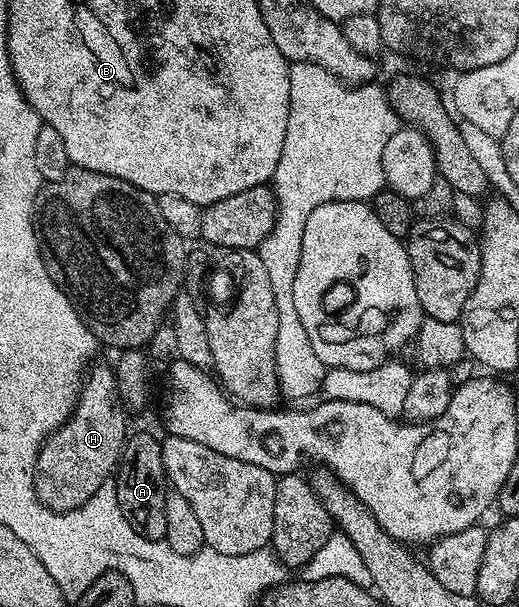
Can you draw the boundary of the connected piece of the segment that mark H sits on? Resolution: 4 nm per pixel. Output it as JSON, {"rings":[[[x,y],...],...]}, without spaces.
{"rings":[[[111,367],[94,368],[85,375],[81,383],[80,398],[76,402],[72,415],[63,426],[56,429],[45,440],[36,459],[36,473],[32,476],[32,485],[36,487],[36,497],[45,509],[50,511],[78,510],[115,473],[116,465],[120,463],[120,454],[124,451],[126,439],[124,414],[126,415],[126,412],[118,403],[116,373]]]}

